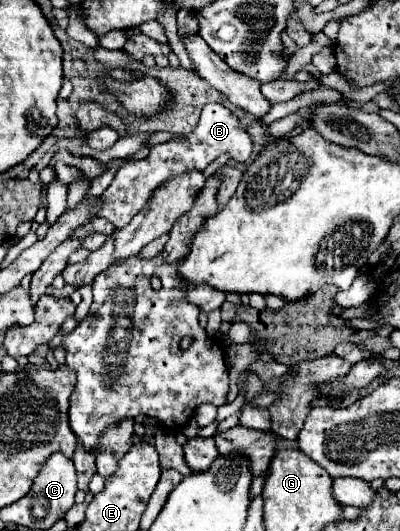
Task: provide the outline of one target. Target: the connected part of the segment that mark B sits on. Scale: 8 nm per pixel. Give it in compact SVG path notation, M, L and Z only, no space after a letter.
M207 104L201 112L201 120L197 128L187 136L177 136L175 140L167 144L157 144L151 148L151 154L143 160L135 160L125 164L117 176L113 178L111 186L103 192L103 198L107 200L107 206L99 210L99 216L107 218L115 224L115 228L125 228L125 224L131 222L131 218L145 206L151 190L173 178L175 174L183 174L189 168L205 170L221 152L229 152L231 160L235 162L249 162L253 156L253 142L243 128L241 120L223 104Z

